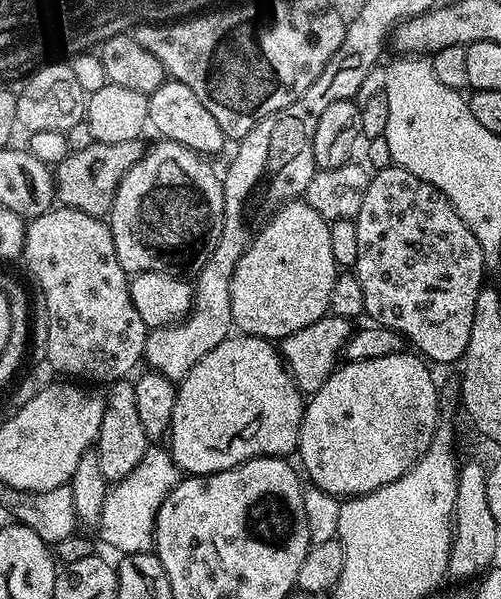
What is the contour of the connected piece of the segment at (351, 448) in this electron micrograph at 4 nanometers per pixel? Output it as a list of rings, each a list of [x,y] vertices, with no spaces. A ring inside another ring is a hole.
[[[414,352],[339,365],[334,374],[324,380],[321,388],[309,395],[302,411],[296,458],[302,461],[304,474],[306,469],[305,477],[310,477],[324,493],[339,494],[339,499],[345,500],[372,492],[384,484],[392,484],[392,480],[404,476],[404,472],[426,454],[440,421],[440,386],[434,383],[429,368]]]

